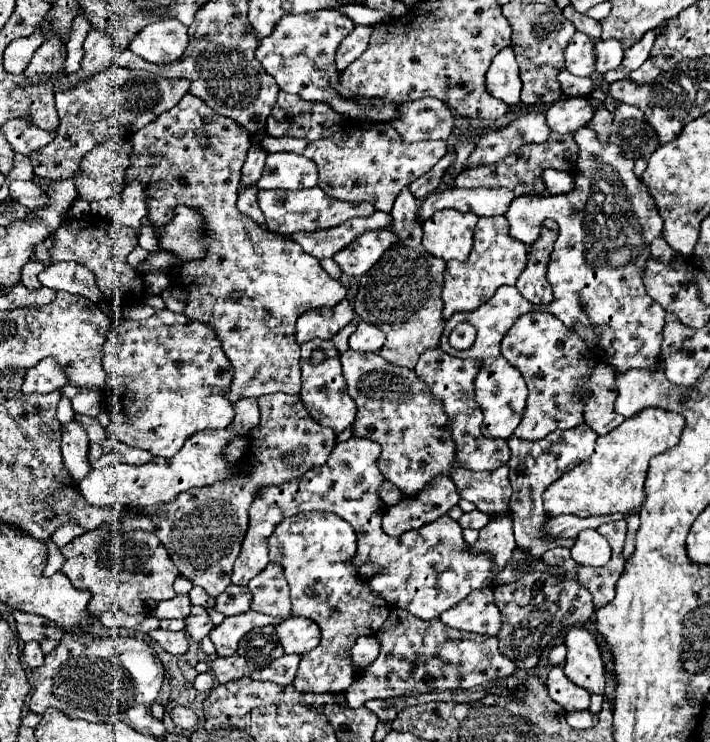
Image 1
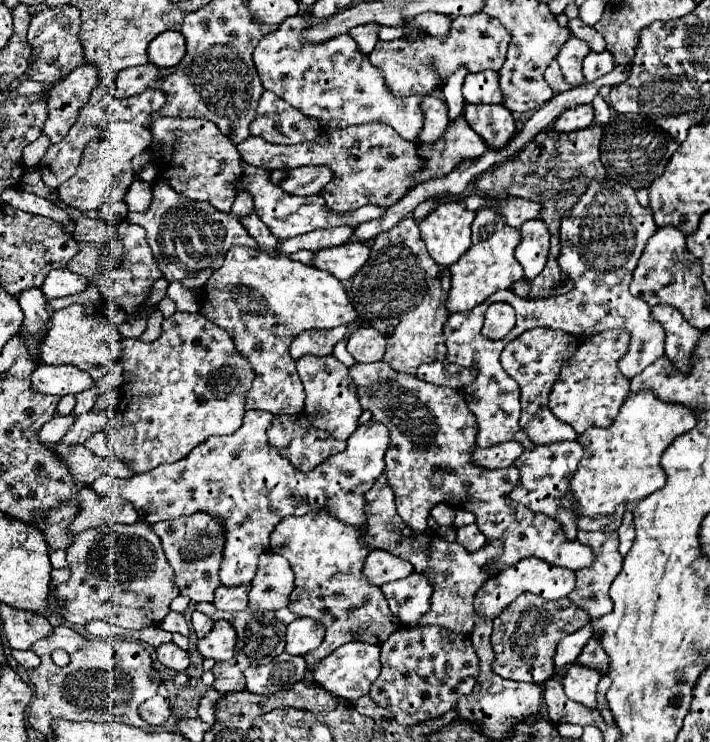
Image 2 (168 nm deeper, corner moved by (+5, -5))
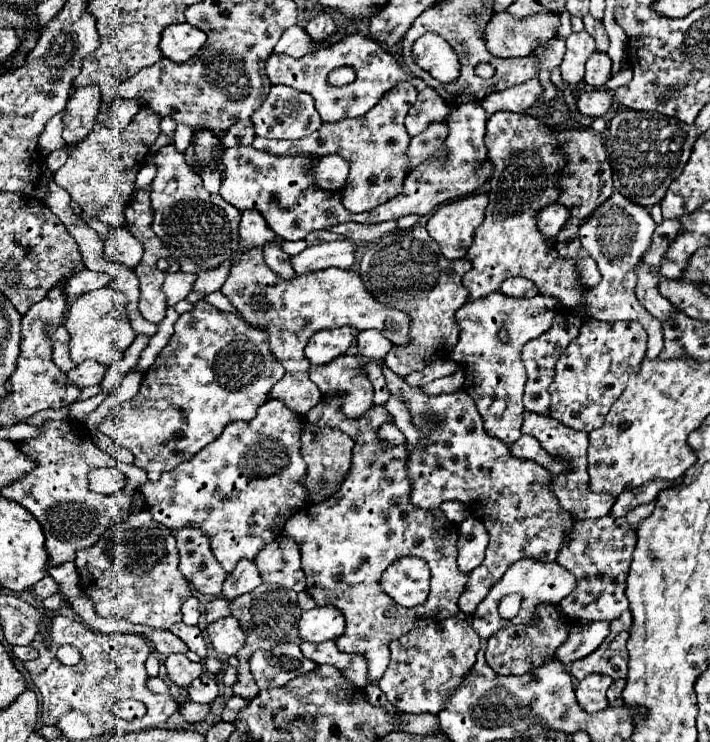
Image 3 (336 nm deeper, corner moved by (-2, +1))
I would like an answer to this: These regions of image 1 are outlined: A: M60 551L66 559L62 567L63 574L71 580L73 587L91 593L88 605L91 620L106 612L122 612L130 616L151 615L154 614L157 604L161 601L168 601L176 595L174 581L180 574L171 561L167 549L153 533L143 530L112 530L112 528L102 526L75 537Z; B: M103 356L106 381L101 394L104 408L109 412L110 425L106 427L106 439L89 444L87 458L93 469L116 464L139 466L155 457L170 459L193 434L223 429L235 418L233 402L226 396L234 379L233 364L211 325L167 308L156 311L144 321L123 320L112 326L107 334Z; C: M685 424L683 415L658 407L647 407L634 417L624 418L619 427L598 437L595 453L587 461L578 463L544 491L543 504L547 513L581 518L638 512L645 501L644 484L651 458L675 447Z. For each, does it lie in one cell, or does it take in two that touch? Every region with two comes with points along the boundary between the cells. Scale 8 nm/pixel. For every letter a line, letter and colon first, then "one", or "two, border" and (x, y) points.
A: one
B: two, border (106, 438), (137, 446), (148, 451), (154, 457)
C: one

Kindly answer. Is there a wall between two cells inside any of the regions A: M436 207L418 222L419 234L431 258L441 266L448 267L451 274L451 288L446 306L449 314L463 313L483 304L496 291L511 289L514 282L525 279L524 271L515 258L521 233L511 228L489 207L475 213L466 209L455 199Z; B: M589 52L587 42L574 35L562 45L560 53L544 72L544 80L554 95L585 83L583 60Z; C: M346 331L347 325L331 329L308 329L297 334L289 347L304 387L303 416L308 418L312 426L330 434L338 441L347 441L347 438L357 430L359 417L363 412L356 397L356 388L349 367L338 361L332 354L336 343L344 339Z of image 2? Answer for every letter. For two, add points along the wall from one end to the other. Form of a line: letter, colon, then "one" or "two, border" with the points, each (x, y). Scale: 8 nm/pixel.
A: two, border (476, 213), (470, 225), (470, 238), (472, 241), (469, 247), (448, 267)
B: two, border (555, 58), (563, 77), (573, 86)
C: two, border (331, 354), (315, 356), (312, 353), (308, 353), (295, 360)

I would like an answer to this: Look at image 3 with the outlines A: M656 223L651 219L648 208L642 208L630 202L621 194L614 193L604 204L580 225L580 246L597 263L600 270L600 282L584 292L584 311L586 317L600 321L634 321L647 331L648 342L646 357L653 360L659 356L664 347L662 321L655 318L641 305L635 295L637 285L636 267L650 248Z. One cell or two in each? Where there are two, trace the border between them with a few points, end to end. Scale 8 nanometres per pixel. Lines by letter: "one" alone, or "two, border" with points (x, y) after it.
A: one

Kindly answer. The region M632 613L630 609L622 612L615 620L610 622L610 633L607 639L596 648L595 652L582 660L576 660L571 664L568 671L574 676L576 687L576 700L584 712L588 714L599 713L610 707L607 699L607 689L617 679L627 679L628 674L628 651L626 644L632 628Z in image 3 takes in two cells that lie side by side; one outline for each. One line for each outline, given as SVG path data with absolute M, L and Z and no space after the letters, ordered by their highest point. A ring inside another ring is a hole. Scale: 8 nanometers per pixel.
M630 609L622 612L610 622L610 633L607 639L596 648L595 652L582 660L576 660L568 671L574 676L575 682L584 680L591 674L610 676L614 681L627 679L628 651L626 644L632 628L632 613Z
M591 674L584 680L575 682L576 700L584 712L588 714L599 713L610 707L607 699L607 689L614 680L610 676Z

